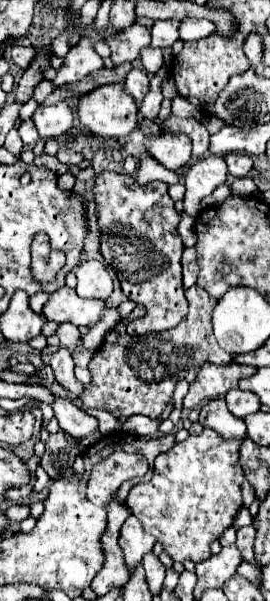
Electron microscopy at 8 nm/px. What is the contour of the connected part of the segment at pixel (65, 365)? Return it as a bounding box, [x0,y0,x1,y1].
[49,347,83,399]

